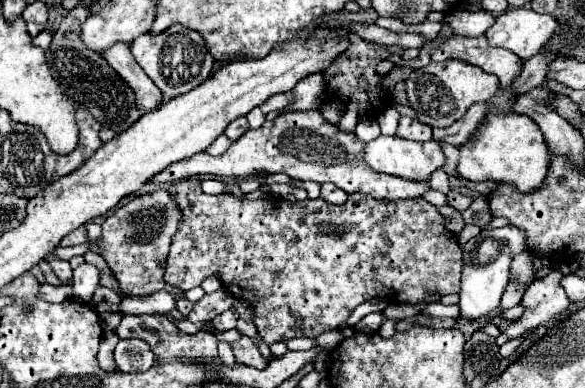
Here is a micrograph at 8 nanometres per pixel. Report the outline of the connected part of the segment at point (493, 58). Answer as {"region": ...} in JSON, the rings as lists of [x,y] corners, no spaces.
{"region":[[[458,35],[448,37],[448,41],[432,53],[432,59],[440,61],[448,57],[464,59],[466,63],[478,65],[480,69],[494,73],[500,81],[500,89],[512,87],[512,83],[522,73],[522,61],[508,49],[490,47],[486,37],[476,37],[476,39],[458,37]]]}

